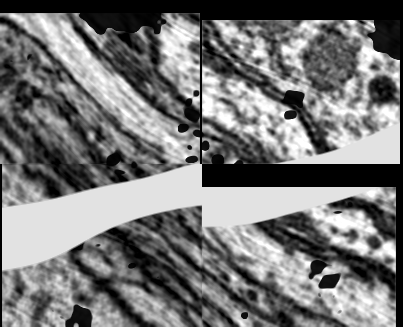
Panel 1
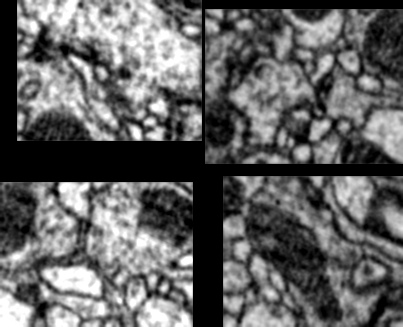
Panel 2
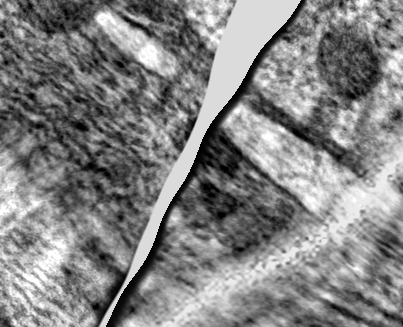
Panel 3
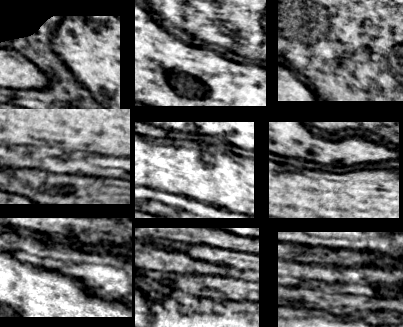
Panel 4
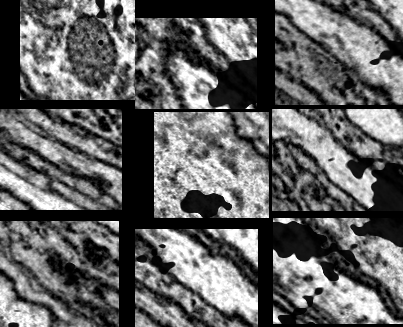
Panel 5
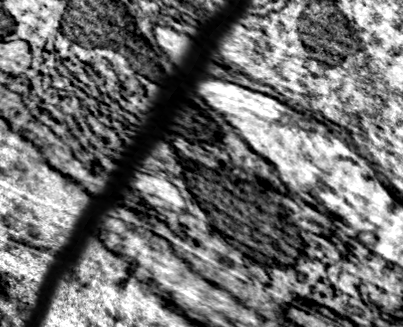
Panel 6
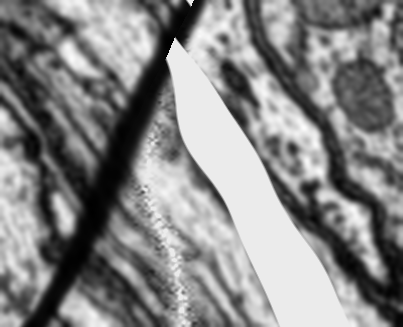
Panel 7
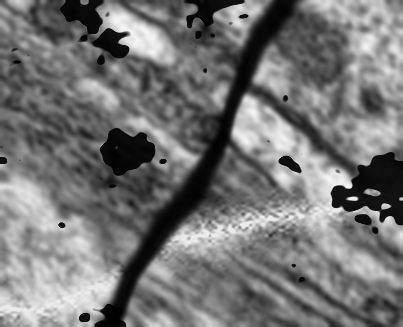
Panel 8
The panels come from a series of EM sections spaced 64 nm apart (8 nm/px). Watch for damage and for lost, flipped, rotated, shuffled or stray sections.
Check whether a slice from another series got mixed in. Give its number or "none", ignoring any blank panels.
2

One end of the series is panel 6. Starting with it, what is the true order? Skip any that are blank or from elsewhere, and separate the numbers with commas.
6, 3, 8, 5, 1, 7, 4

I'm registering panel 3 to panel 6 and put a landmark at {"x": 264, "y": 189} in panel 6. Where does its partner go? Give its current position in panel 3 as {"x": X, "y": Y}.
{"x": 291, "y": 215}

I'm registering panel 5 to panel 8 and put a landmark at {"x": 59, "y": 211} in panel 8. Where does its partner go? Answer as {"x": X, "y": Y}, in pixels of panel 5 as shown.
{"x": 26, "y": 305}

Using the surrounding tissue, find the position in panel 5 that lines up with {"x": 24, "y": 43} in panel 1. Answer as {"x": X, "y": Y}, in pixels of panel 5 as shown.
{"x": 304, "y": 175}

